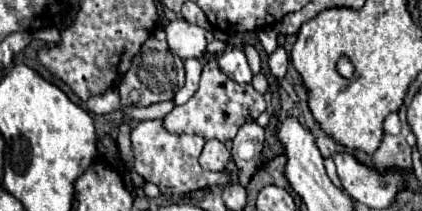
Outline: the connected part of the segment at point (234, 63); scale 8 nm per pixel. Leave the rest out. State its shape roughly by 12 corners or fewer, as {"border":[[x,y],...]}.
{"border":[[241,49],[217,57],[221,71],[235,83],[251,83]]}

